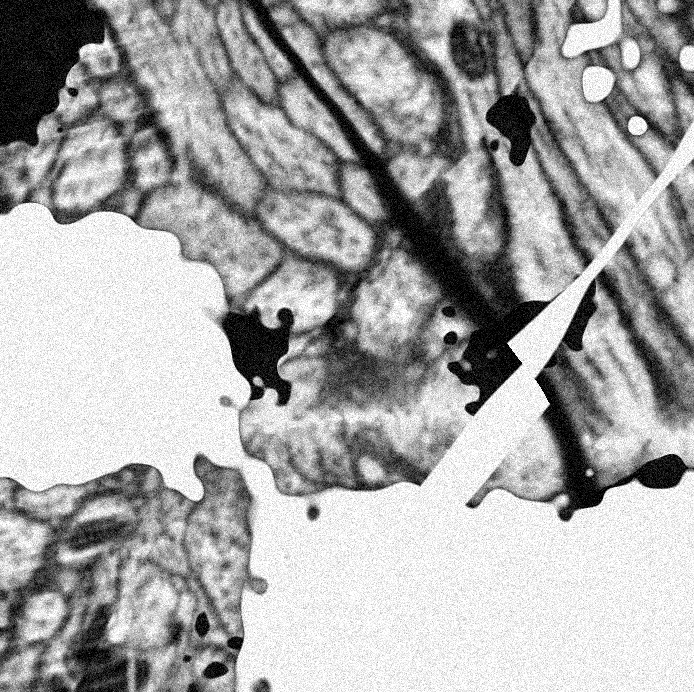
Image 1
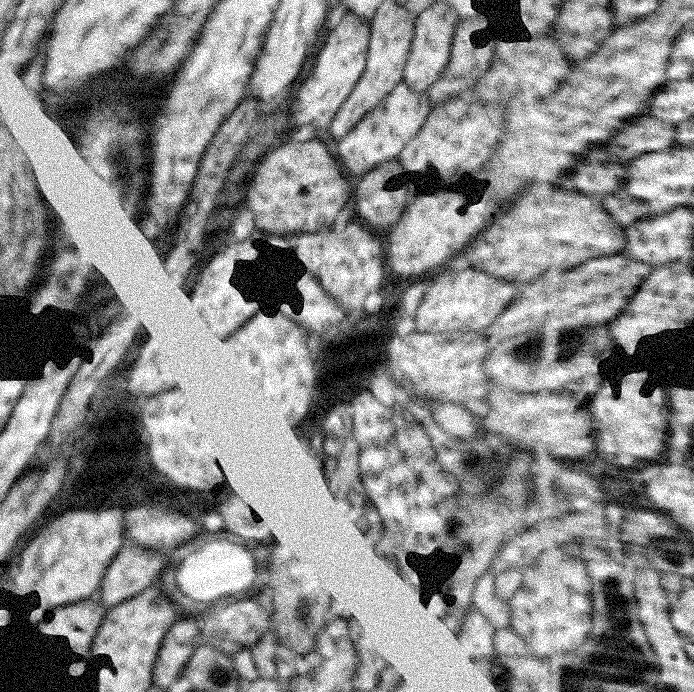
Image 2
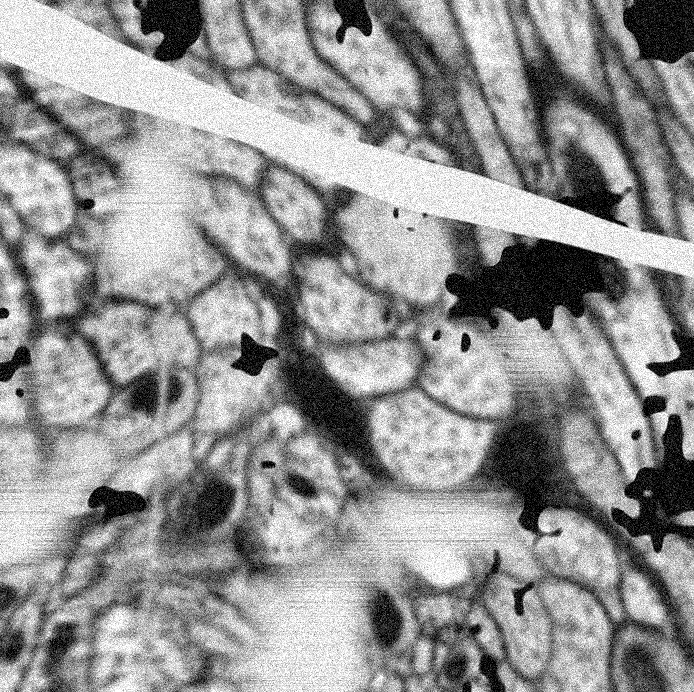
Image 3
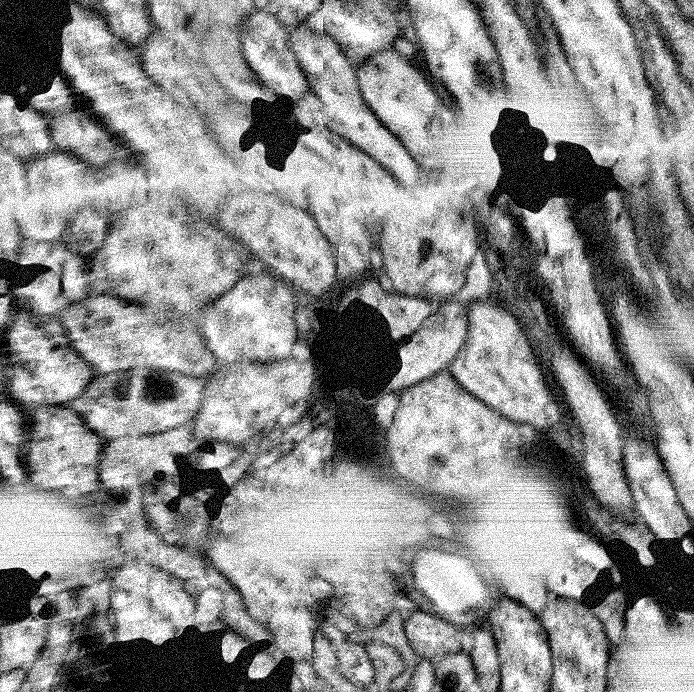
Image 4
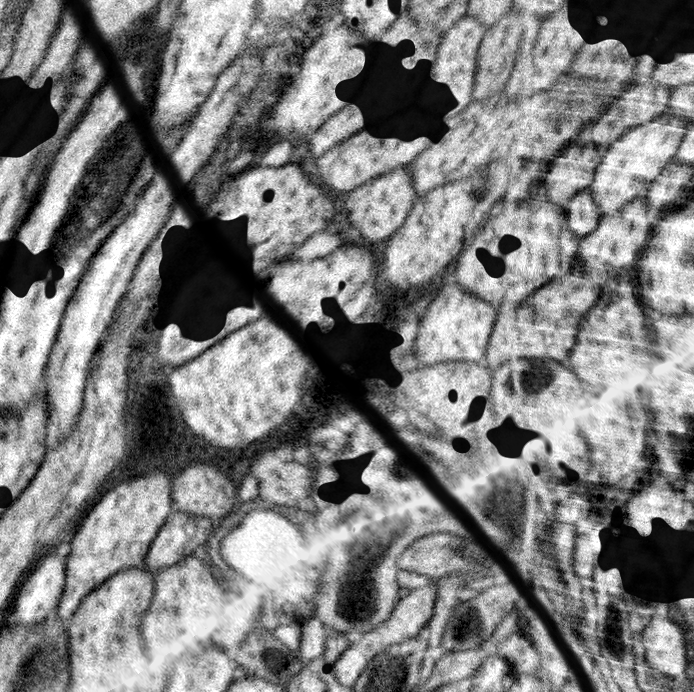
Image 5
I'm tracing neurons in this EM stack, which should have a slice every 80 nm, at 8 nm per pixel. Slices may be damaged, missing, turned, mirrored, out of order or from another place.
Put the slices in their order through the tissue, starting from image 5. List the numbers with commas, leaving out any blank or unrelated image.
5, 3, 2, 4, 1

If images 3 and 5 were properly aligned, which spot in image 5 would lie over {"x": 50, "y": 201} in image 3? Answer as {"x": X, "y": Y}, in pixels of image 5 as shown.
{"x": 608, "y": 187}

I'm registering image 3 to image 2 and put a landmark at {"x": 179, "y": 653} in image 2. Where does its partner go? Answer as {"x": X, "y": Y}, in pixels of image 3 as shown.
{"x": 489, "y": 637}

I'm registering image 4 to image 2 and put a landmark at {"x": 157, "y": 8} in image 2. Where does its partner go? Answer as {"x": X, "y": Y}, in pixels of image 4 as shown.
{"x": 559, "y": 25}

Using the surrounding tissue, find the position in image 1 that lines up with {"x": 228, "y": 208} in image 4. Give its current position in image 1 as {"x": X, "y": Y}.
{"x": 251, "y": 196}

